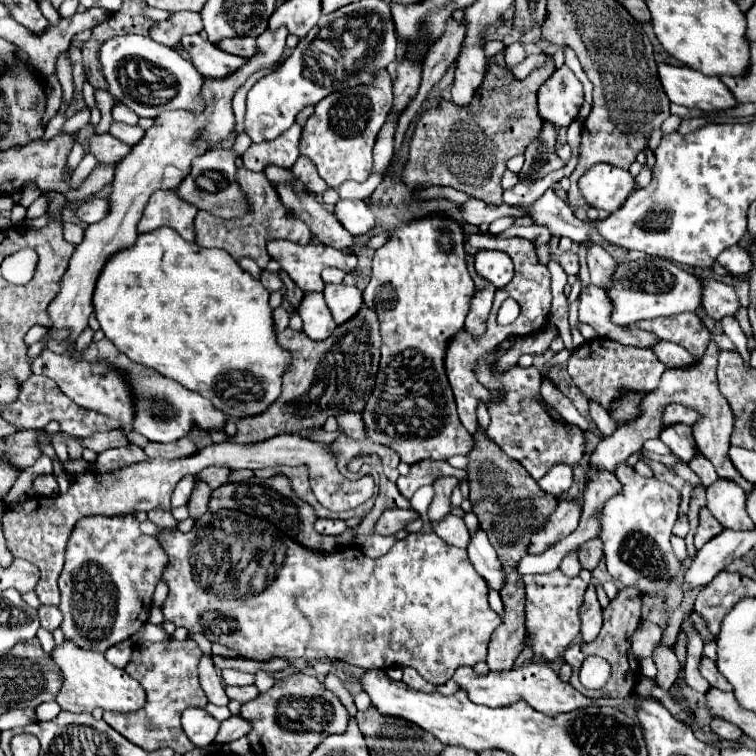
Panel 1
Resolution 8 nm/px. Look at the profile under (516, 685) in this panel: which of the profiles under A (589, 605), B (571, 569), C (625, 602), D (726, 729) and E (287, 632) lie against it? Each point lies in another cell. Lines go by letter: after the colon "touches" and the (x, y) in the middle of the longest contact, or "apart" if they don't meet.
A: apart
B: apart
C: touches (581, 692)
D: apart
E: touches (460, 667)

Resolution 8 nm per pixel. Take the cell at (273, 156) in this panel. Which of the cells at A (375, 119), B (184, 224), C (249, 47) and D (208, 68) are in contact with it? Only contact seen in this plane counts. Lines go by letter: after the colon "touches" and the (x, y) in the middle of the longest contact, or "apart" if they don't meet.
A: touches (298, 141)
B: apart
C: apart
D: apart

